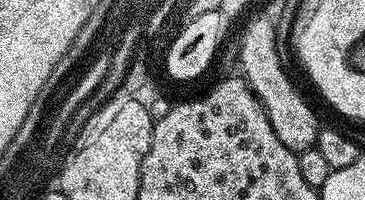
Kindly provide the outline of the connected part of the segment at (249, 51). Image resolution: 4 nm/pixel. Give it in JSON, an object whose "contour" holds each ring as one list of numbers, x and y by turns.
{"contour":[[272,19,251,21,245,28,245,41,241,44,240,71,243,73,243,79,248,82,249,89,259,98,271,122,271,130,275,130,275,138,279,138,283,146,299,154,316,145,323,124,322,121,317,121,316,110,305,101,304,94,293,85,292,78,285,73,277,49,279,44,274,21]]}

